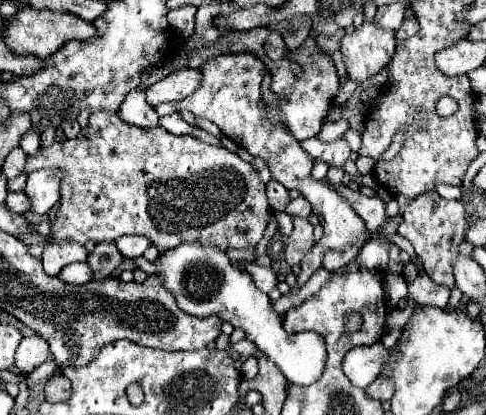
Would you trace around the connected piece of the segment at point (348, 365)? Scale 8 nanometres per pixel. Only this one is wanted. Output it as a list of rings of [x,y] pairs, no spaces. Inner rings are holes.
[[[383,342],[351,348],[343,360],[343,372],[355,386],[367,388],[379,376],[385,354],[387,348],[383,346]]]

